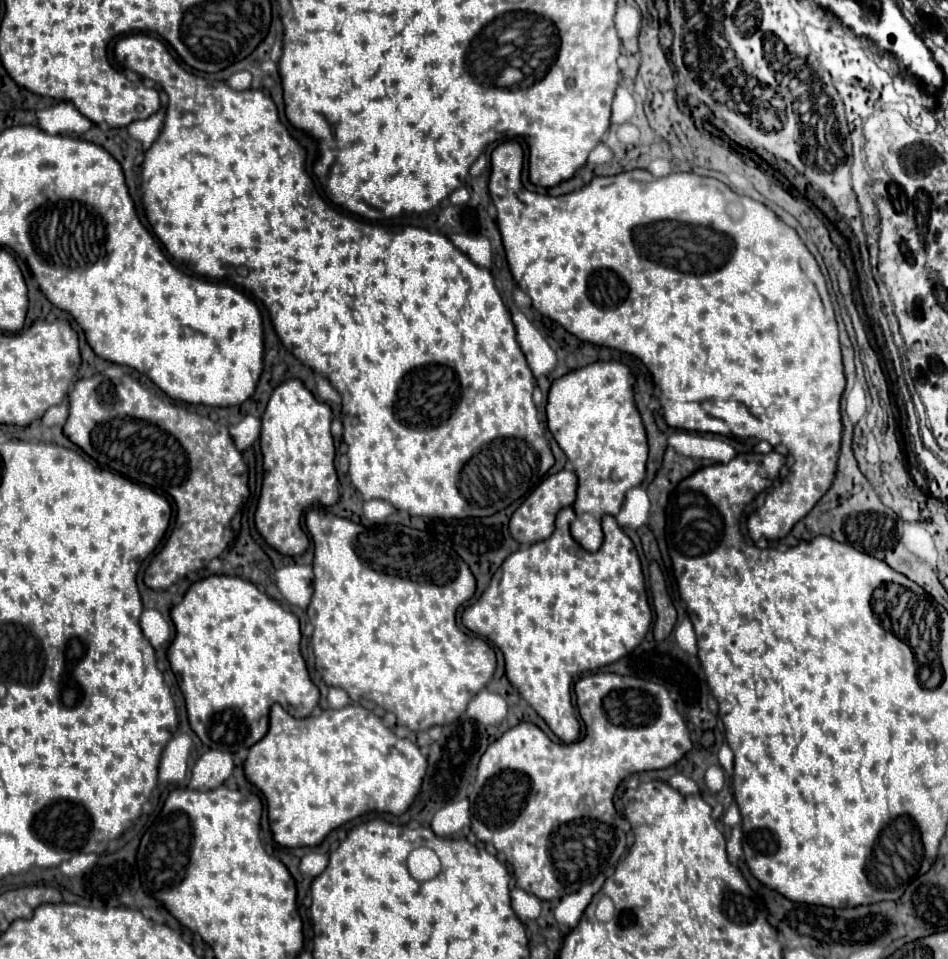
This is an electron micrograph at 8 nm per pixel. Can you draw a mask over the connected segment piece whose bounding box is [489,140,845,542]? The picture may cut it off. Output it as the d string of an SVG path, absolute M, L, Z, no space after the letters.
M503 142L491 154L491 178L489 178L489 194L497 208L497 224L501 238L505 238L505 252L511 274L519 288L531 296L533 306L561 324L567 332L577 338L617 348L621 352L637 356L651 372L653 382L661 388L659 402L665 410L665 420L673 428L683 428L699 434L721 434L732 440L753 440L753 442L781 442L789 454L793 456L791 474L781 482L767 498L765 504L749 518L749 534L757 542L759 538L781 540L785 538L793 526L805 518L813 506L827 494L835 480L837 472L837 452L841 446L840 399L845 390L845 372L839 344L839 330L833 312L833 304L827 290L825 276L819 270L817 260L807 250L799 234L787 226L773 210L765 204L735 194L729 186L721 184L715 178L697 176L697 174L669 174L665 178L657 178L647 170L631 170L621 172L617 176L597 176L585 188L567 194L567 196L541 196L523 188L519 174L523 170L523 148L519 142Z

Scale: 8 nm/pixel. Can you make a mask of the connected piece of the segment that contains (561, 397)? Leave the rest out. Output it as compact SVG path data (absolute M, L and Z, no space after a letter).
M593 362L585 368L579 368L577 372L569 372L567 376L553 382L549 390L549 402L547 402L547 424L561 446L561 450L567 454L569 462L575 468L575 474L579 478L577 488L577 500L573 504L575 508L575 522L571 524L573 538L589 552L597 552L603 544L603 532L601 532L601 518L605 514L615 516L625 500L625 492L633 486L639 486L645 478L645 464L647 464L647 432L641 420L641 414L635 406L635 374L629 366L621 362Z

